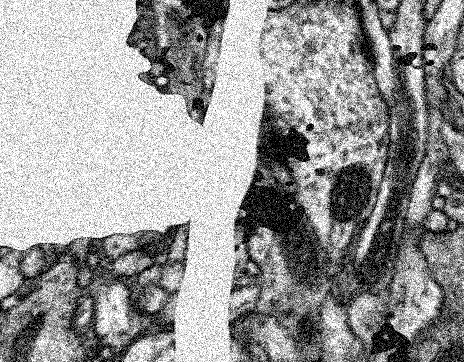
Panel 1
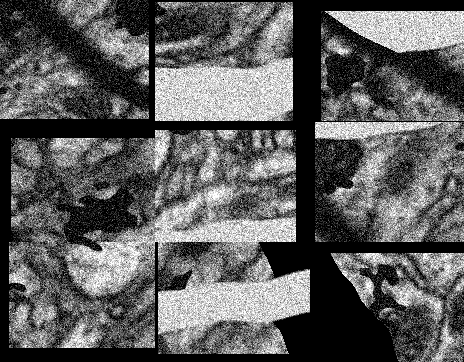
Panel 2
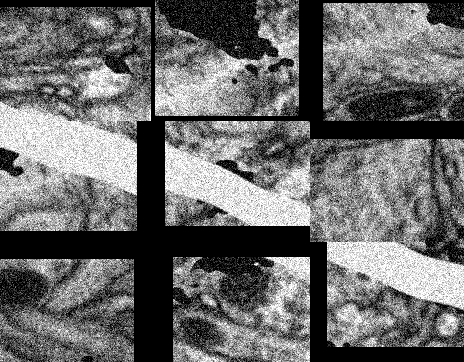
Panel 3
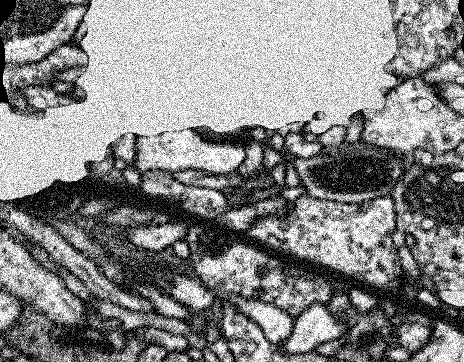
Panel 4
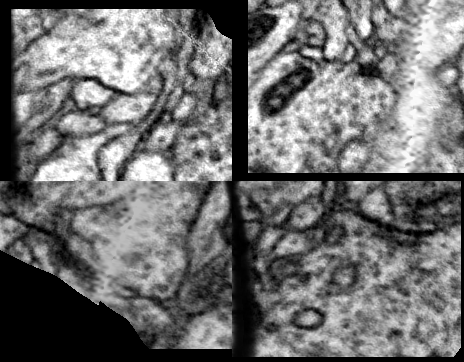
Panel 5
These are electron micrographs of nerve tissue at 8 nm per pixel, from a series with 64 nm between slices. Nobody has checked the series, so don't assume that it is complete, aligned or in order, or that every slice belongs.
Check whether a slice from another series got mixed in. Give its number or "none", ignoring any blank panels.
none

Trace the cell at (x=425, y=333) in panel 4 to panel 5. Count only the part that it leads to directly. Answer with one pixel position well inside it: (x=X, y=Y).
(x=0, y=231)

